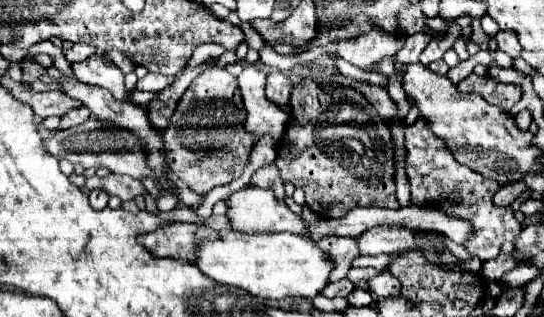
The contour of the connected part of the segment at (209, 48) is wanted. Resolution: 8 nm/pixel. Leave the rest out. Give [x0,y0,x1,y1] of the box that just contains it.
[178,43,225,75]

